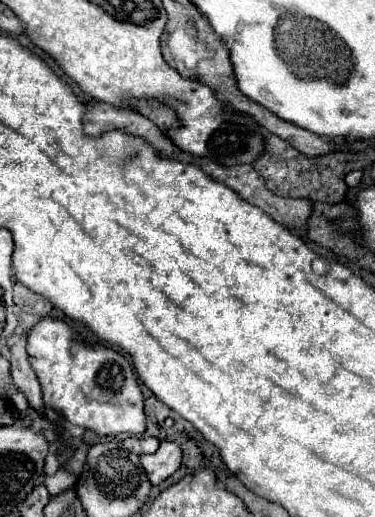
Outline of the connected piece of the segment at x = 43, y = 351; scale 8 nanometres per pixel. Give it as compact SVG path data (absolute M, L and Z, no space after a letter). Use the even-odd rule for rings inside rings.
M44 317L28 331L28 355L42 385L44 405L62 419L96 435L142 435L146 431L144 397L134 367L118 351L104 345L88 347L76 341L64 321Z

